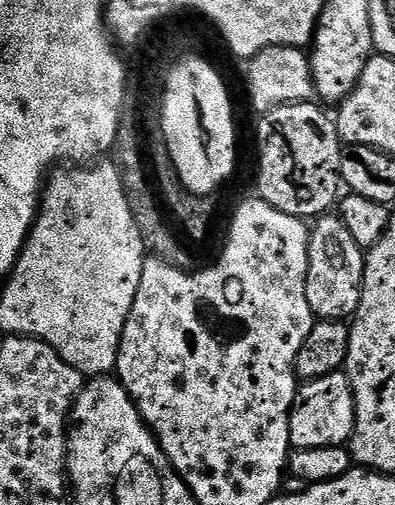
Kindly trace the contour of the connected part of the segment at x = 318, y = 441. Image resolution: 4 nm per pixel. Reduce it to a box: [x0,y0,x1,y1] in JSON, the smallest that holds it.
[290,373,356,449]

